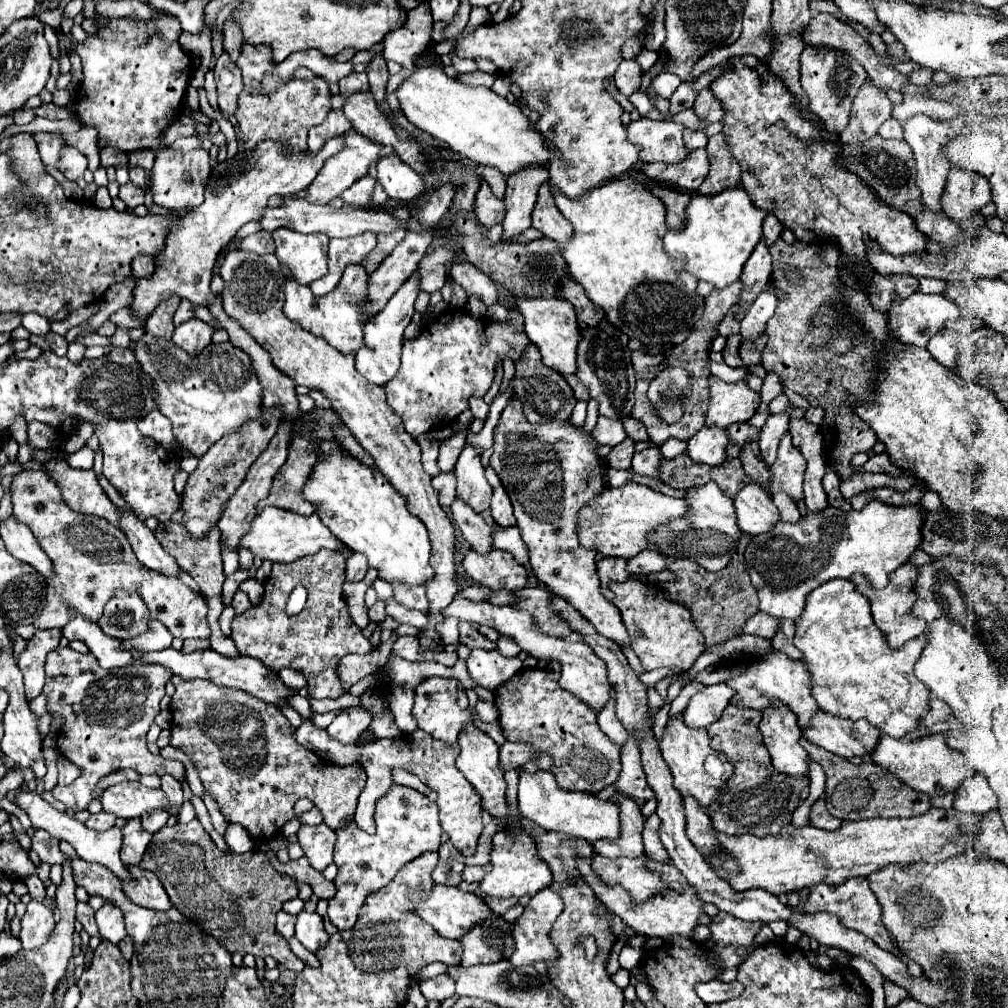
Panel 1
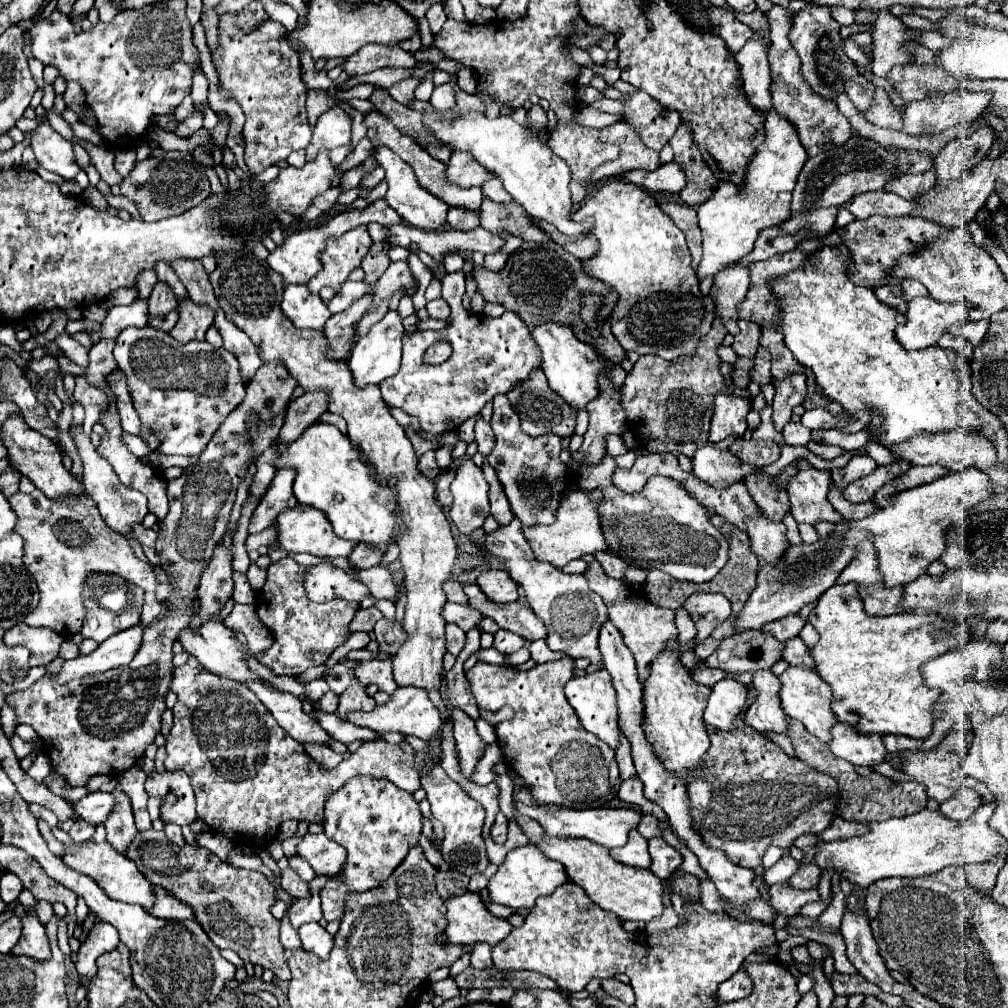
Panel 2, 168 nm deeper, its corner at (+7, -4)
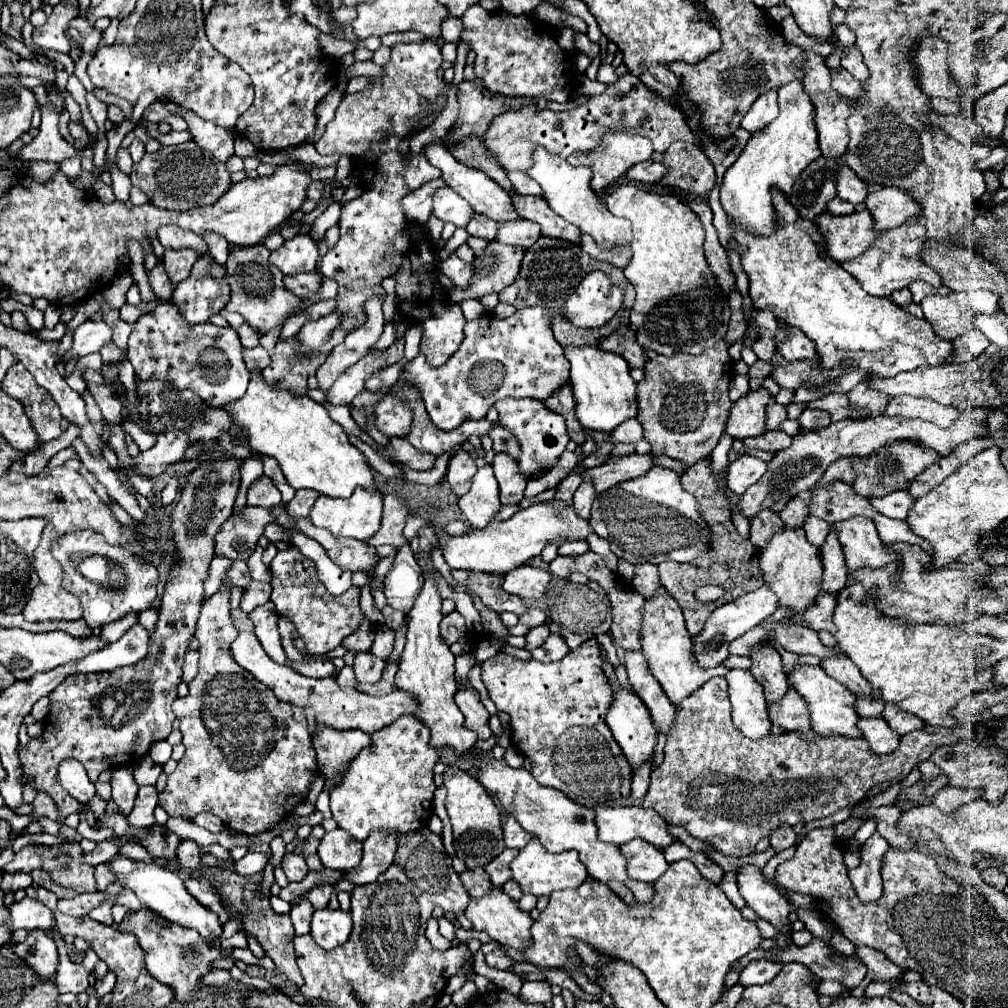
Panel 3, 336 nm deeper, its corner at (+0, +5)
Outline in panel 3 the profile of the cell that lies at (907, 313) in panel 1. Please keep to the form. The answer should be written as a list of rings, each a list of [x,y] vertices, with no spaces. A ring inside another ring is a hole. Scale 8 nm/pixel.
[[[951,292],[949,296],[927,296],[921,302],[925,320],[939,338],[955,340],[973,328],[975,314],[991,314],[1001,310],[999,296],[987,292]]]

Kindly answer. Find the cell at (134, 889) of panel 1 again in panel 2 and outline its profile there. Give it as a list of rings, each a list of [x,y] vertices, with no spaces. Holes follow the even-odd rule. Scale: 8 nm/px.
[[[152,887],[156,891],[156,903],[146,909],[150,915],[162,917],[162,919],[176,919],[176,921],[184,921],[184,919],[194,919],[192,907],[184,905],[182,901],[178,901],[176,897],[172,897],[164,887]]]

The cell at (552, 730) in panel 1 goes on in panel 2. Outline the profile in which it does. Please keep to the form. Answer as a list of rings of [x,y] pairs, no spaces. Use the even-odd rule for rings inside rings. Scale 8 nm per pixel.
[[[570,657],[536,665],[530,671],[476,663],[466,673],[466,679],[478,707],[498,711],[500,707],[510,705],[514,709],[514,717],[510,721],[496,725],[498,745],[506,765],[526,781],[532,797],[540,805],[560,805],[572,809],[606,807],[610,799],[616,797],[622,779],[612,747],[596,735],[584,731],[562,693],[564,683],[572,677],[572,667],[574,661]]]

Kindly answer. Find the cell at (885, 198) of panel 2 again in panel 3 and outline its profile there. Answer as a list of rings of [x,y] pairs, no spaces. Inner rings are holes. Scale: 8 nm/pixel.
[[[843,166],[843,170],[839,170],[839,182],[837,182],[837,196],[845,202],[851,204],[861,204],[867,200],[867,184],[849,168]]]

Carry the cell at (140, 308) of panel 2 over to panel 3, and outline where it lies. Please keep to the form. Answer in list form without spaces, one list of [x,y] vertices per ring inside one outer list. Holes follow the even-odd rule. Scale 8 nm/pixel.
[[[103,320],[83,322],[73,334],[71,348],[59,358],[59,364],[67,364],[73,356],[87,356],[87,354],[99,352],[99,348],[111,340],[111,332],[113,330]]]

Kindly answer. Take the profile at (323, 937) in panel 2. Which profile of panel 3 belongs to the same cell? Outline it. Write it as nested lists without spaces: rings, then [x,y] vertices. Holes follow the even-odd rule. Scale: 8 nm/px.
[[[321,908],[321,910],[315,910],[313,914],[311,936],[325,950],[345,944],[351,936],[351,930],[353,930],[351,912]]]

